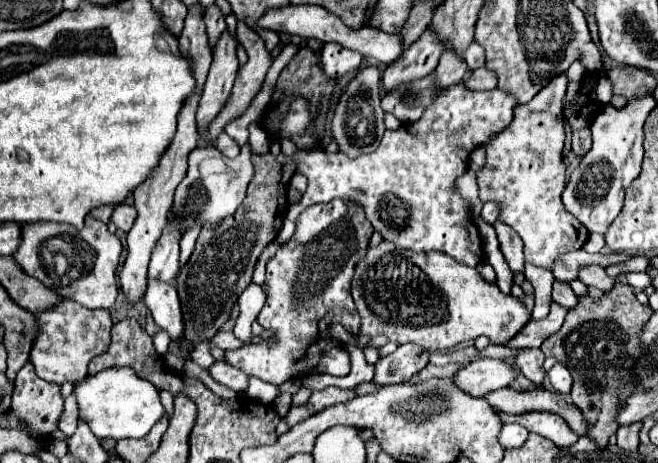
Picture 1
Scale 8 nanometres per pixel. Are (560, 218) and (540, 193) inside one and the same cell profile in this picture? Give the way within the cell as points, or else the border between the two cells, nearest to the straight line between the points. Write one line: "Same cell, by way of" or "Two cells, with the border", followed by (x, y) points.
Same cell, by way of (531, 197)

